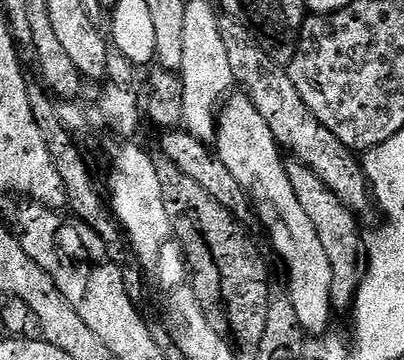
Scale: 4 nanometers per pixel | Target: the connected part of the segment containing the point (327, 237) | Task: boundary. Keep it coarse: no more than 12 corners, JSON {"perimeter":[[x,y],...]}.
{"perimeter":[[287,162],[334,271],[337,310],[355,302],[366,257],[357,214],[309,165]]}

